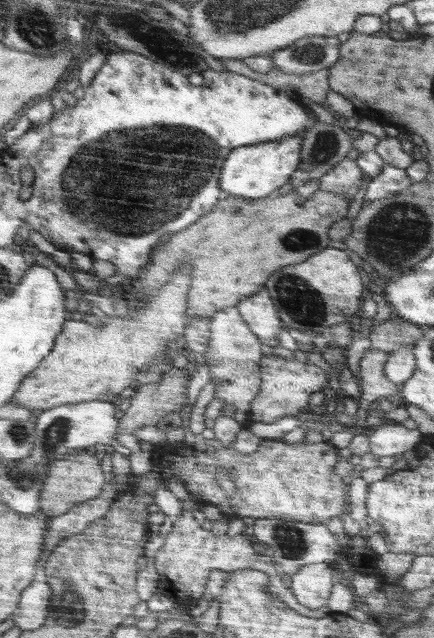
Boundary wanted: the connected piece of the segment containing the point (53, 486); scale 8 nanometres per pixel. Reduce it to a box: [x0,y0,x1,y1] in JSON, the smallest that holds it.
[39,450,106,517]

